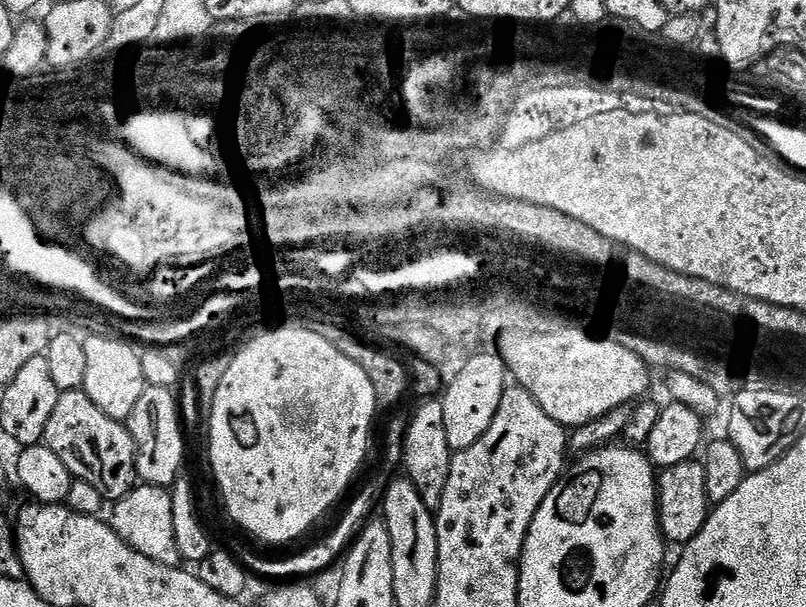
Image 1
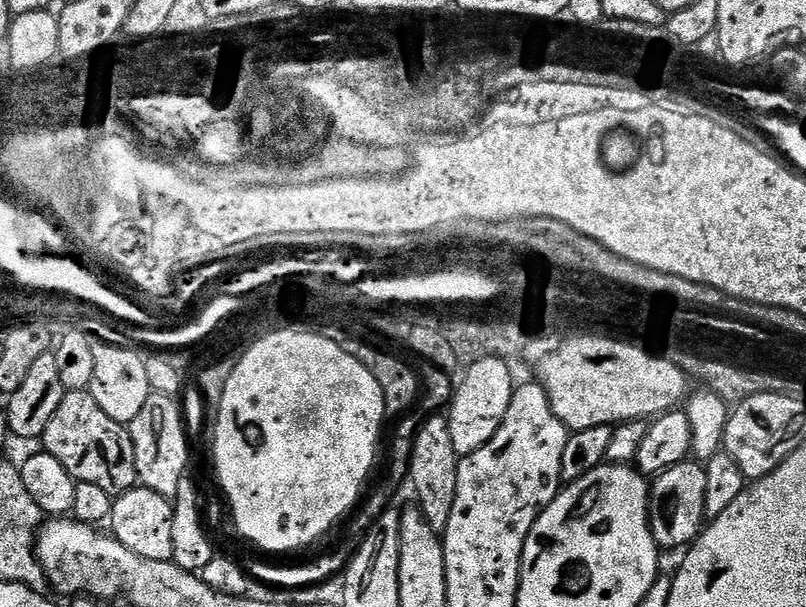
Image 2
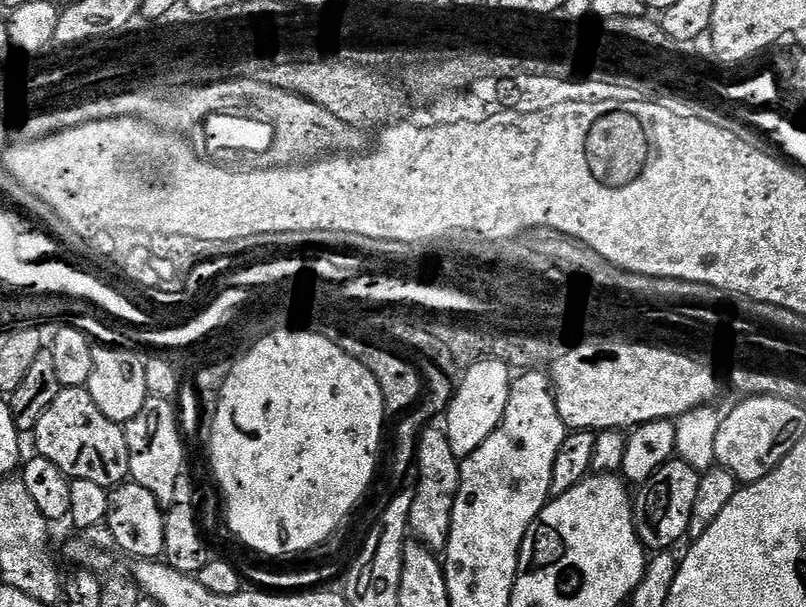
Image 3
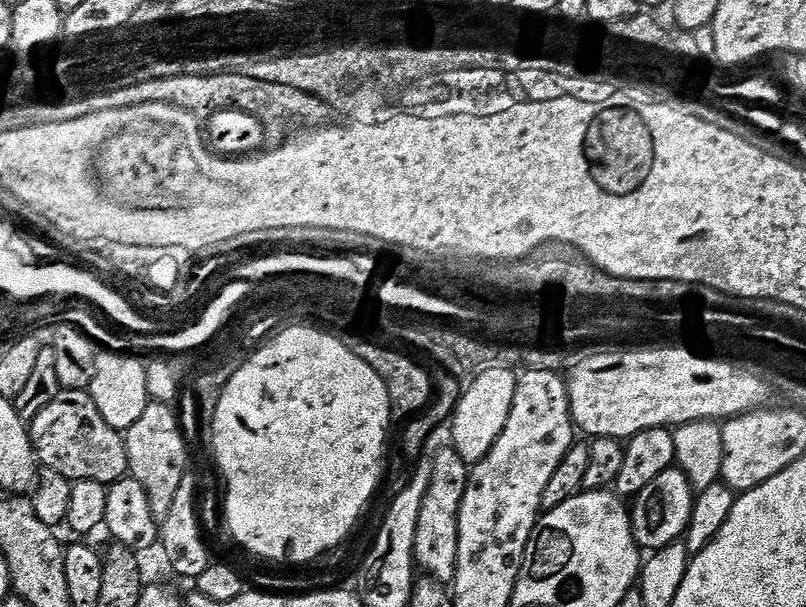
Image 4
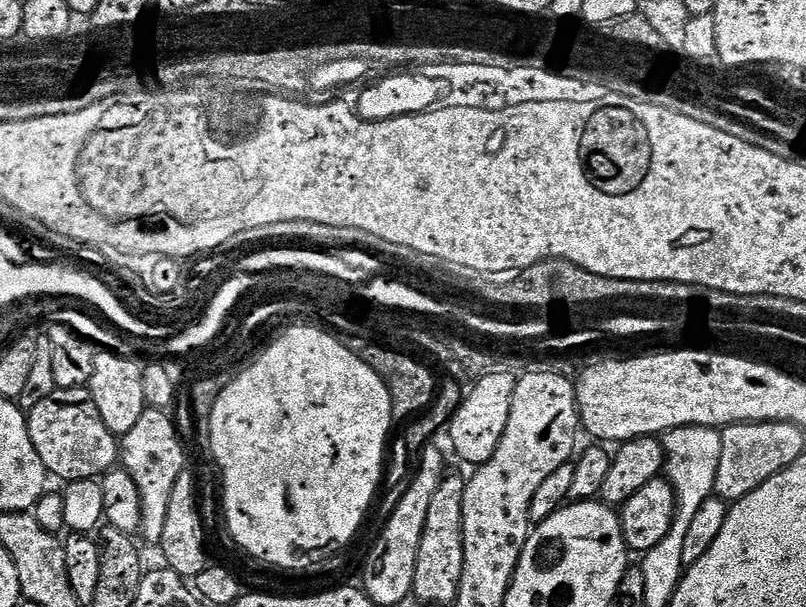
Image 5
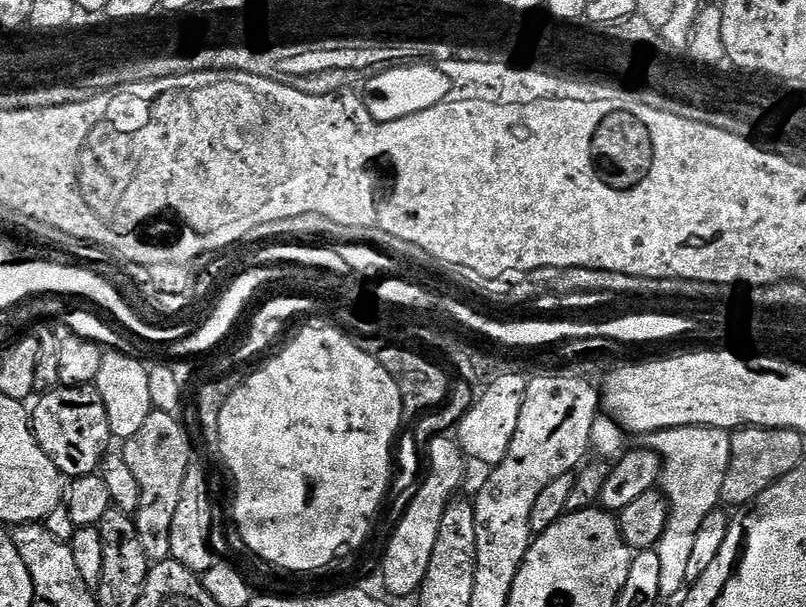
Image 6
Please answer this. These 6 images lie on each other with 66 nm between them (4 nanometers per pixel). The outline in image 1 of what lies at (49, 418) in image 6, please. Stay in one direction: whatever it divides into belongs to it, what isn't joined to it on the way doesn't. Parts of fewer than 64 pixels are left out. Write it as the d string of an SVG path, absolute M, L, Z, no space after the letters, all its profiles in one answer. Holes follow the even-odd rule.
M83 390L61 392L50 422L46 422L43 443L48 445L70 470L73 478L90 482L103 494L105 501L121 500L137 487L136 443L121 421L110 418L90 402Z

